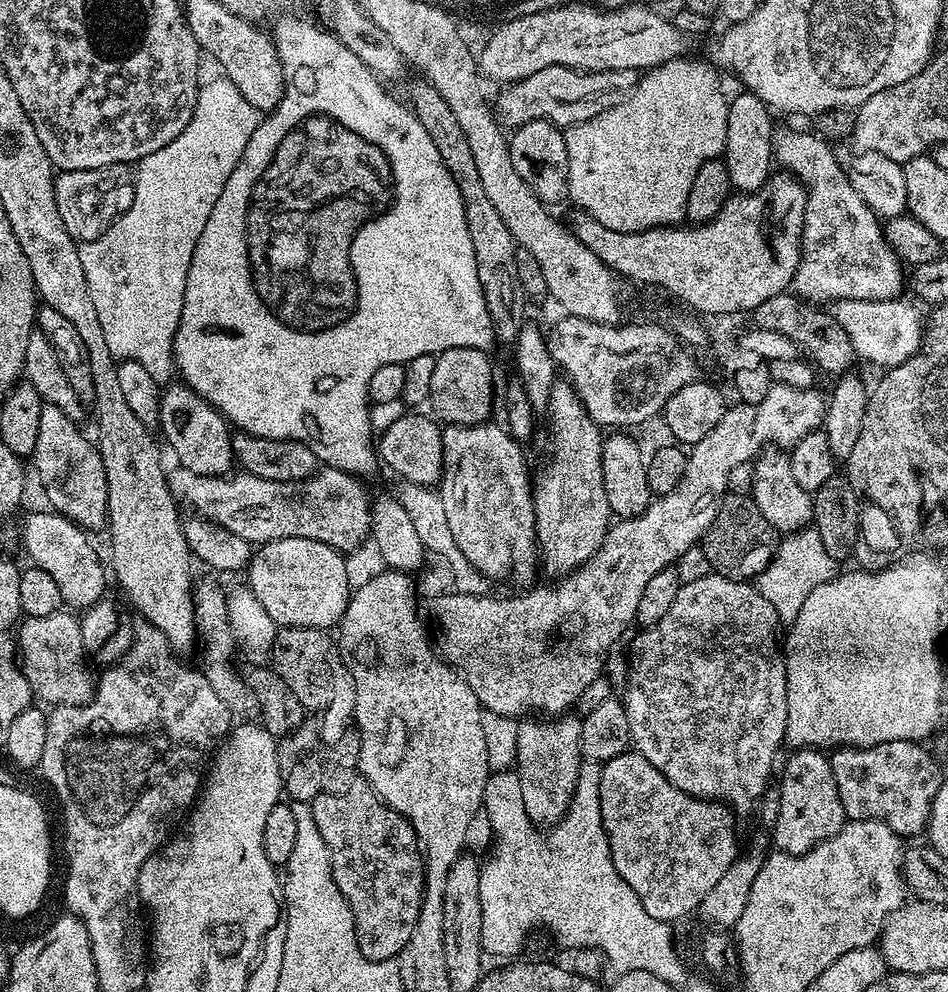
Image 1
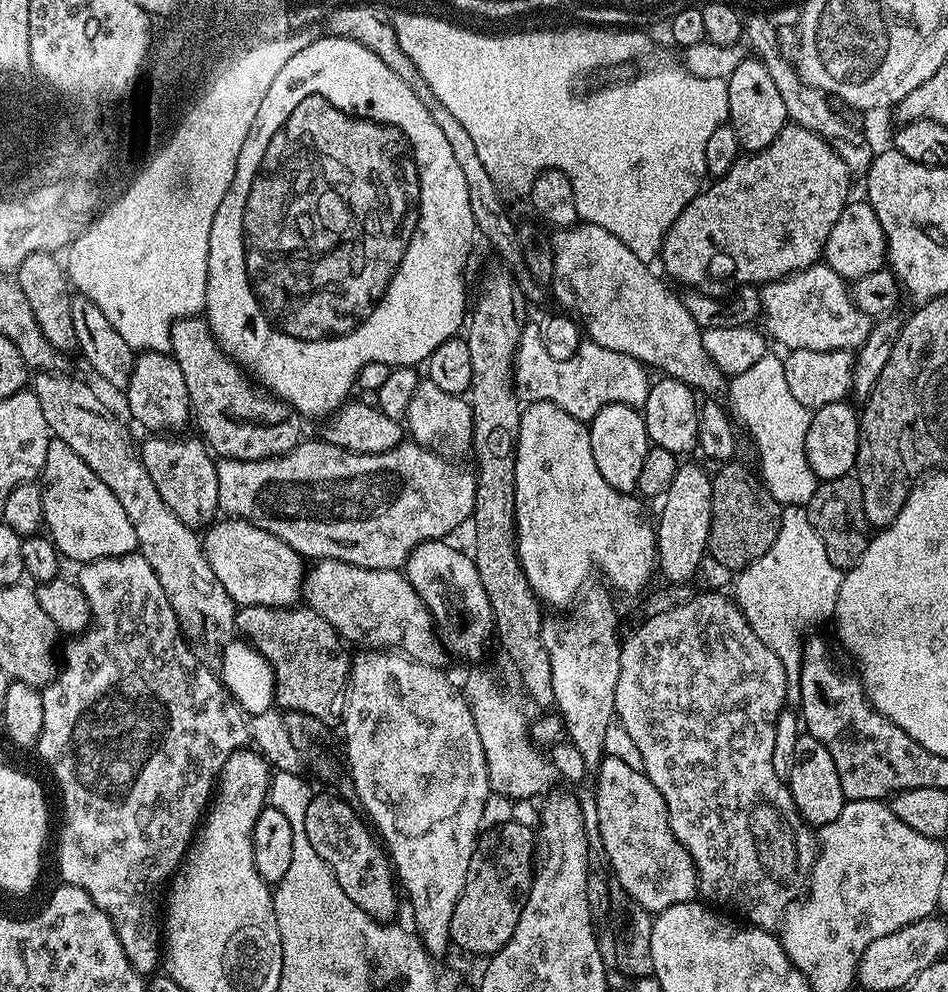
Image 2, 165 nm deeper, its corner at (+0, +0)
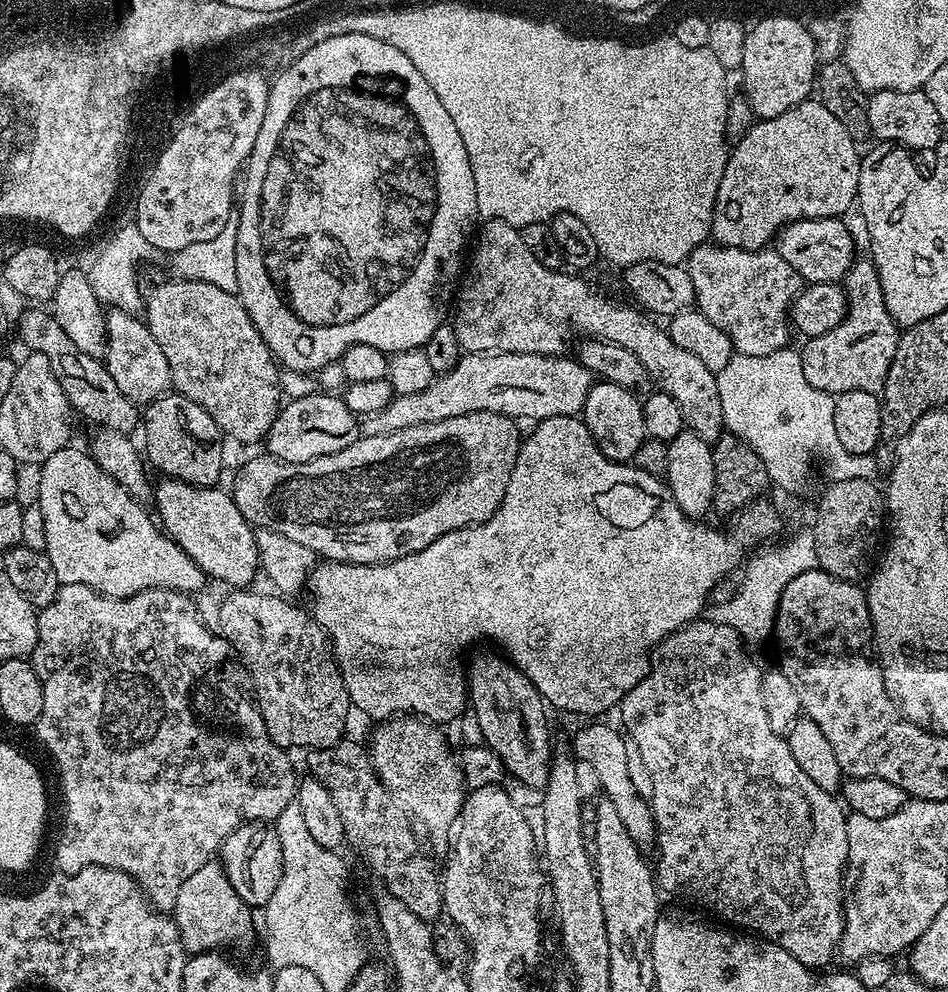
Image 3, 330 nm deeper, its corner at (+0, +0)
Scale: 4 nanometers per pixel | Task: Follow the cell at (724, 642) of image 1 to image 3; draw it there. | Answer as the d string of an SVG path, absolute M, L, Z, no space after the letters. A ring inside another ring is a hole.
M697 618L697 619L695 619L695 620L693 620L693 621L692 621L692 623L691 623L691 624L683 624L683 626L681 626L681 627L680 627L680 629L679 629L679 630L677 630L677 631L676 631L676 632L672 632L672 633L670 633L670 634L669 634L669 636L667 636L667 637L666 637L666 639L664 639L664 640L663 640L663 642L661 642L661 643L660 643L660 644L658 644L658 645L656 645L656 647L655 647L655 648L653 648L653 650L652 650L652 655L651 655L651 657L650 657L650 667L649 667L649 669L648 669L648 672L647 672L647 674L646 674L646 675L644 675L644 677L643 677L643 678L642 678L642 682L638 682L638 686L634 686L634 690L630 690L630 691L629 691L629 692L627 692L627 694L626 694L626 695L624 695L624 698L623 698L623 700L621 700L621 701L620 701L620 703L619 703L619 705L618 705L618 713L619 713L619 712L620 712L620 720L621 720L621 722L622 722L622 723L624 723L624 726L623 726L623 725L622 725L622 728L623 728L623 731L624 731L624 732L625 732L625 733L626 733L626 736L627 736L627 739L629 739L629 740L632 740L632 741L633 741L633 742L634 742L634 746L638 746L638 750L639 750L639 751L640 751L640 753L641 753L641 754L642 754L642 762L646 762L646 770L650 770L650 778L651 778L651 779L652 779L652 780L653 780L653 782L654 782L654 794L653 794L653 795L652 795L652 796L651 796L651 797L650 797L650 805L651 805L651 810L652 810L652 814L653 814L653 818L654 818L654 820L655 820L655 839L654 839L654 847L655 847L655 846L656 846L656 848L657 848L657 850L658 850L658 851L660 851L660 857L658 857L658 858L657 858L657 860L656 860L656 864L655 864L655 860L654 860L654 879L655 879L655 881L656 881L656 883L657 883L657 885L658 885L658 888L659 888L659 891L660 891L660 892L661 892L661 893L664 893L664 892L673 892L673 894L674 894L674 895L676 895L676 896L681 896L681 898L682 898L682 899L684 899L684 900L689 900L689 902L690 902L690 903L692 903L692 904L697 904L697 906L698 906L698 907L700 907L700 908L705 908L705 910L706 910L706 911L708 911L708 912L713 912L713 914L714 914L714 915L716 915L716 916L717 916L717 918L716 918L716 917L715 917L715 919L716 919L716 920L717 920L717 921L720 921L720 922L723 922L723 923L724 923L724 924L725 924L725 925L728 925L728 926L735 926L735 927L736 927L736 928L737 928L737 929L740 929L740 930L747 930L747 931L748 931L748 932L749 932L749 933L752 933L752 934L755 934L755 935L756 935L756 936L757 936L757 937L760 937L760 938L763 938L763 939L766 939L766 940L768 940L768 941L769 941L769 942L771 942L771 944L777 944L777 945L778 945L778 946L782 946L782 950L786 950L786 954L790 954L790 955L791 955L791 956L793 956L793 957L794 957L794 958L798 958L798 962L802 962L802 963L803 963L803 964L805 964L805 966L806 966L806 967L807 967L807 968L811 968L811 969L813 969L813 970L820 970L820 969L823 969L823 968L824 968L824 967L825 967L825 966L828 966L828 965L824 965L824 966L823 966L823 964L828 964L828 963L830 963L830 962L831 962L831 960L832 960L832 956L833 956L833 960L834 960L834 957L835 957L835 956L836 956L836 955L837 955L837 952L838 952L838 949L839 949L839 946L840 946L840 939L841 939L841 938L842 938L842 934L843 934L843 933L844 933L844 913L843 913L843 911L844 911L844 906L845 906L845 903L846 903L846 865L847 865L847 863L848 863L848 816L847 816L847 815L846 815L846 808L845 808L845 805L844 805L844 804L843 804L843 803L841 803L841 801L840 801L840 800L839 800L839 799L837 799L837 797L836 797L836 796L835 796L835 795L833 795L833 793L830 793L830 792L827 792L827 791L826 791L826 790L822 790L822 786L817 786L817 784L816 784L816 783L814 783L814 781L812 781L812 780L811 780L811 778L809 778L809 776L808 776L808 775L807 775L807 774L806 774L806 773L805 773L805 772L803 772L803 770L802 770L802 766L798 766L798 762L794 762L794 754L790 754L790 746L789 746L789 745L788 745L788 742L787 742L787 739L785 739L785 737L783 737L783 736L779 736L779 735L778 735L778 734L776 734L776 733L774 733L774 731L773 731L773 729L772 729L772 728L771 728L771 727L770 727L770 723L769 723L769 719L768 719L768 718L767 718L767 714L766 714L766 710L764 710L764 709L763 709L763 698L762 698L762 682L763 682L763 675L762 675L762 668L759 668L759 666L758 666L758 665L756 665L756 664L755 664L755 662L754 662L754 661L752 661L752 660L751 660L751 658L750 658L750 657L748 657L748 653L750 653L750 652L749 652L749 649L748 649L748 648L747 648L747 647L746 647L746 645L745 645L745 643L744 643L744 642L743 642L743 640L741 640L741 638L740 638L740 636L739 636L739 635L738 635L738 634L737 634L737 633L736 633L736 632L735 632L735 630L733 630L733 629L731 629L731 628L730 628L730 626L726 626L726 625L720 625L720 624L719 624L719 623L718 623L718 622L712 622L712 621L708 621L708 620L705 620L705 619L703 619L703 618Z

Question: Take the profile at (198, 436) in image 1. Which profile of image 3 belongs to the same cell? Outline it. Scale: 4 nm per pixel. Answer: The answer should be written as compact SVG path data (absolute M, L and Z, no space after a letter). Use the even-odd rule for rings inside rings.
M119 310L109 311L104 321L108 331L106 363L118 390L137 406L147 406L165 395L172 388L170 362L166 362L166 354L162 354L162 346L150 334L147 323L139 315Z

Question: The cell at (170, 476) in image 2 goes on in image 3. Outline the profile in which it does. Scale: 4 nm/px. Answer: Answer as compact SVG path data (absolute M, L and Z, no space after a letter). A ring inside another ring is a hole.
M165 394L153 400L142 412L142 452L147 463L157 468L164 478L183 480L195 488L215 488L224 472L224 443L226 437L218 422L190 398L179 394Z

